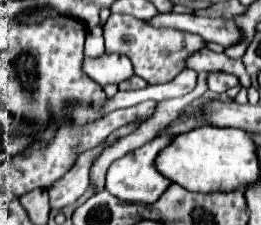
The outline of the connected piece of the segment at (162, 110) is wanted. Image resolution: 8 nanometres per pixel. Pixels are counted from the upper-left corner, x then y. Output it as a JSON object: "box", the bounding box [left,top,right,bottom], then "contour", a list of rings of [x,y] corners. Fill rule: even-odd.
{"box":[91,74,207,192],"contour":[[[199,74],[199,76],[197,76],[197,86],[195,86],[191,92],[179,98],[158,102],[153,116],[147,120],[145,124],[141,124],[141,128],[137,128],[135,134],[131,134],[131,136],[127,134],[125,138],[121,138],[117,144],[113,144],[111,148],[107,148],[107,150],[95,160],[95,164],[91,166],[91,186],[95,188],[95,192],[103,190],[107,166],[109,166],[113,160],[117,160],[117,158],[125,156],[127,152],[131,152],[133,148],[139,148],[139,146],[143,146],[145,142],[149,142],[155,134],[177,119],[183,111],[183,108],[192,104],[205,93],[205,90],[207,90],[205,80],[207,80],[207,74]]]}

